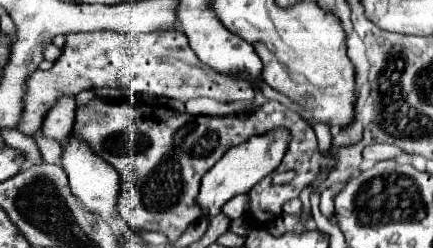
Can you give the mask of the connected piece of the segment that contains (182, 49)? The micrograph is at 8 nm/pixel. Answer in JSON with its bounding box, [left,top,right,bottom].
[17,31,255,137]

